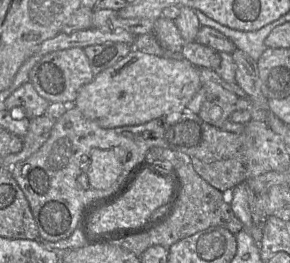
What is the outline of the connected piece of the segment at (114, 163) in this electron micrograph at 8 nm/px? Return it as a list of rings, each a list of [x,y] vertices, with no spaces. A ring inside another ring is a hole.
[[[94,149],[90,154],[87,175],[92,189],[108,189],[118,180],[122,163],[113,149]]]

